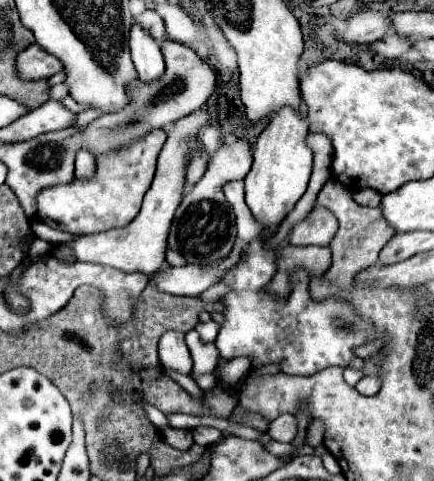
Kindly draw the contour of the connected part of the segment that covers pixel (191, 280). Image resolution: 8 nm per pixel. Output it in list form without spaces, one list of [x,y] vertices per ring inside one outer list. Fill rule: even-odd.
[[[239,247],[231,251],[231,255],[215,265],[215,267],[199,267],[199,265],[183,265],[183,267],[167,267],[155,275],[155,285],[171,295],[201,295],[211,285],[219,283],[223,273],[233,267],[239,259]]]

